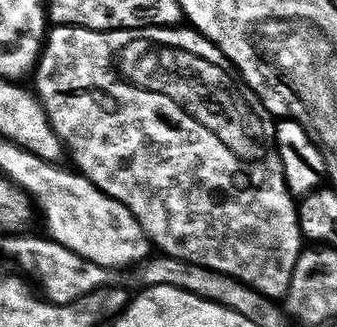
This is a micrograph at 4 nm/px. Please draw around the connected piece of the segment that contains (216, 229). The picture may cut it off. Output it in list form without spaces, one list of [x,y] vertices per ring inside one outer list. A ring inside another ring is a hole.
[[[58,26],[49,33],[44,56],[45,59],[41,61],[36,72],[36,95],[46,108],[46,113],[49,114],[50,121],[63,140],[69,155],[71,152],[76,156],[77,169],[104,194],[116,198],[116,202],[132,210],[151,243],[157,249],[161,249],[162,256],[171,256],[230,276],[234,280],[239,280],[241,284],[255,288],[257,292],[275,302],[281,301],[281,296],[282,299],[289,297],[292,274],[296,270],[300,254],[304,251],[304,237],[298,217],[299,201],[290,191],[284,174],[284,162],[280,162],[276,142],[278,125],[275,117],[262,105],[260,98],[231,71],[226,55],[212,41],[204,39],[199,32],[195,32],[189,26],[137,28],[127,32],[93,32],[87,28]]]

